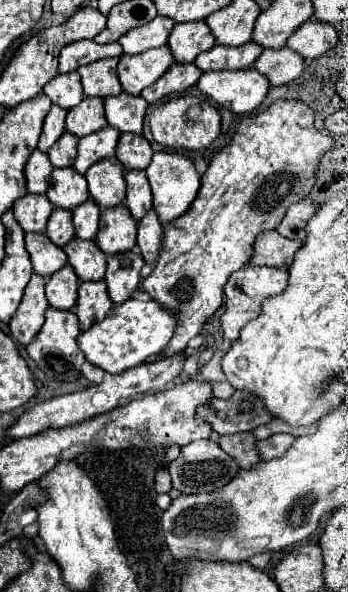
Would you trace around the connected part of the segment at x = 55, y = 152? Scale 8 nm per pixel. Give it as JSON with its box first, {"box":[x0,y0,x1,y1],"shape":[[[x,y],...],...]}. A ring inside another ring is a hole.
{"box":[49,131,77,167],"shape":[[[65,131],[55,145],[49,149],[49,159],[53,163],[53,167],[71,167],[75,161],[75,153],[77,153],[77,137],[73,137],[69,131]]]}

